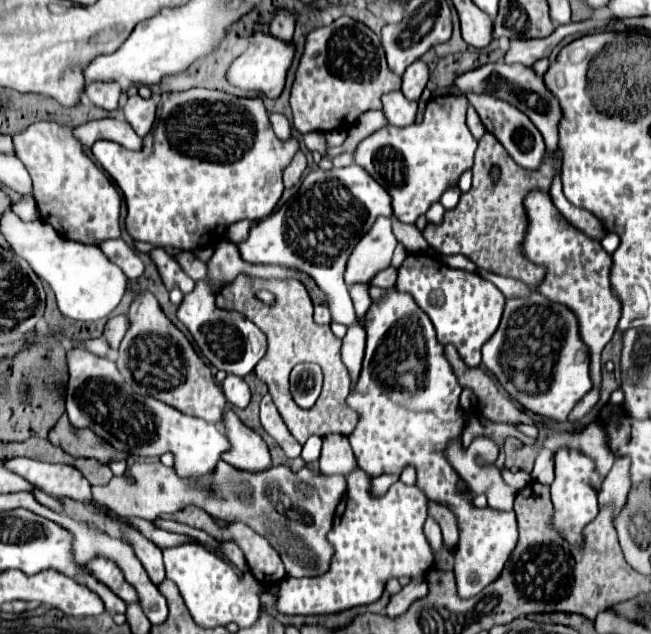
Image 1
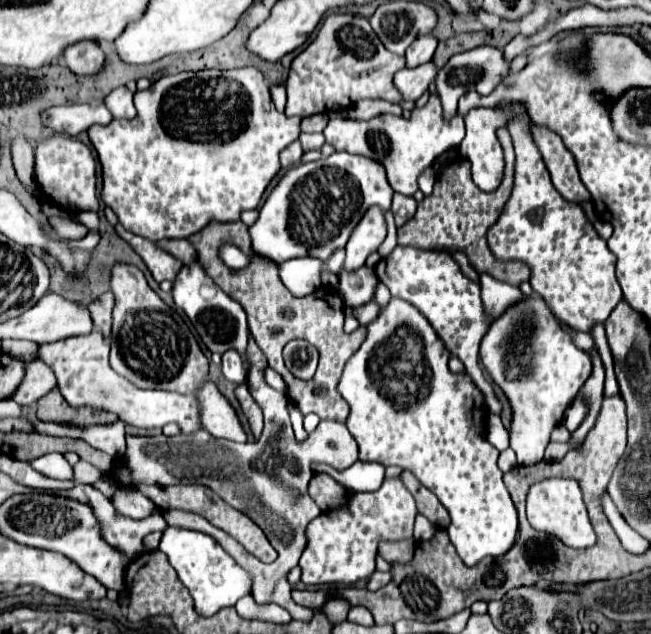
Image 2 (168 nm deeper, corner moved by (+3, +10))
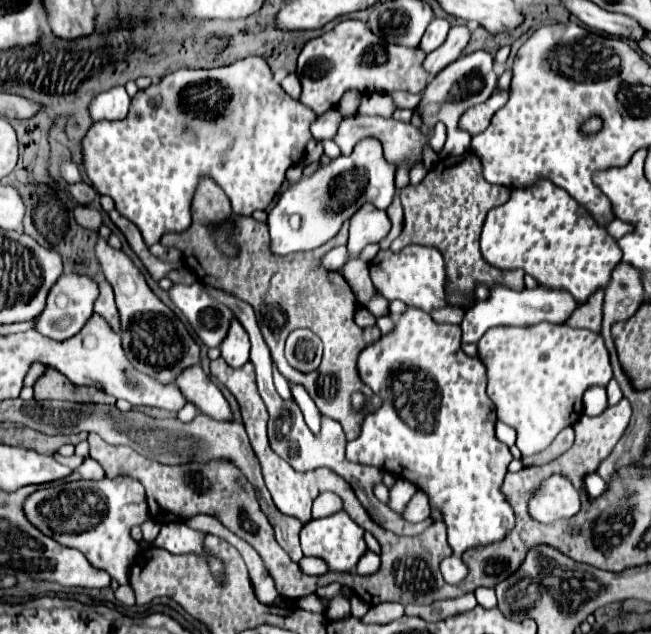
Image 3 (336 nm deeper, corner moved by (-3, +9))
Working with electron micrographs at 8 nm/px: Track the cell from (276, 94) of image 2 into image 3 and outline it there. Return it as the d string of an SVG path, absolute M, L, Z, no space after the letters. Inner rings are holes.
M288 74L288 76L282 80L282 88L286 90L288 96L292 96L292 98L300 98L302 86L300 86L300 80L298 80L296 74Z

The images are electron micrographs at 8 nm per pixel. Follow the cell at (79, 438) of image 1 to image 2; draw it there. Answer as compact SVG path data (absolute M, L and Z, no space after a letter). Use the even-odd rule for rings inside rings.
M58 389L50 391L46 397L38 401L38 419L48 423L62 423L62 425L80 425L80 427L92 427L92 425L112 425L118 421L114 413L102 413L90 407L74 409L66 405L64 397L58 393Z

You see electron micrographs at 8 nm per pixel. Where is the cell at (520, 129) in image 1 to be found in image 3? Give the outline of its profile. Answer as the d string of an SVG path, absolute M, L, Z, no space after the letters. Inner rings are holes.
M540 180L530 188L512 190L506 204L492 208L482 228L480 248L484 260L494 268L522 268L544 286L560 286L572 292L578 304L584 304L596 288L606 288L610 272L622 260L622 250L618 242L602 226L598 226L594 218L584 210L584 206L580 206L564 188L558 188L548 180Z

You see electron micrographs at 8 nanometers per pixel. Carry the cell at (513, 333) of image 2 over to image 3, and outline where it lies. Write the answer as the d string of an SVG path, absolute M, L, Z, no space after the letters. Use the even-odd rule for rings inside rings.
M540 322L526 328L494 326L492 330L484 332L484 336L478 340L478 358L486 366L486 392L496 404L498 420L516 430L516 446L522 452L522 456L530 456L544 450L546 446L550 446L550 442L556 438L560 430L576 424L584 414L582 394L590 386L606 386L612 378L608 350L600 334L586 328L576 330L566 324L560 326L552 322Z

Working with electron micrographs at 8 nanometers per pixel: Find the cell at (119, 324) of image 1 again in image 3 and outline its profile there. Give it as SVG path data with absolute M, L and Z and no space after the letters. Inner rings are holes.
M106 280L100 282L100 296L98 296L96 304L94 304L94 312L102 314L108 320L108 324L112 326L114 332L120 332L120 314L118 314L118 308L114 304L112 286Z

